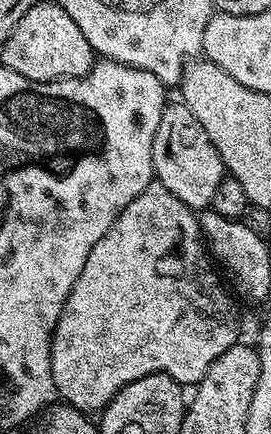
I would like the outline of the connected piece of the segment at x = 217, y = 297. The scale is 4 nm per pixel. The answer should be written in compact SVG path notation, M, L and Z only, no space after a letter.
M156 183L148 185L139 195L135 195L135 199L131 199L131 203L127 203L127 207L123 207L123 211L119 215L119 219L115 219L111 231L107 231L107 235L103 235L103 239L99 239L99 243L95 243L91 255L87 255L87 263L83 266L83 275L79 275L79 279L75 279L75 287L71 291L71 295L67 295L67 303L59 315L59 323L55 327L51 343L51 375L57 388L57 397L64 404L74 405L80 413L97 415L104 410L115 394L123 387L127 387L127 383L135 383L135 379L143 379L143 375L166 373L183 387L196 386L197 382L202 381L207 375L211 363L215 363L215 359L219 359L219 355L223 355L223 351L227 351L239 341L237 332L241 329L241 321L237 318L237 305L233 302L234 294L232 292L229 294L221 286L216 272L218 273L218 270L207 252L207 245L201 232L201 223L194 210L188 209L182 201L175 199L175 195L171 195L171 191L167 191L167 187Z

